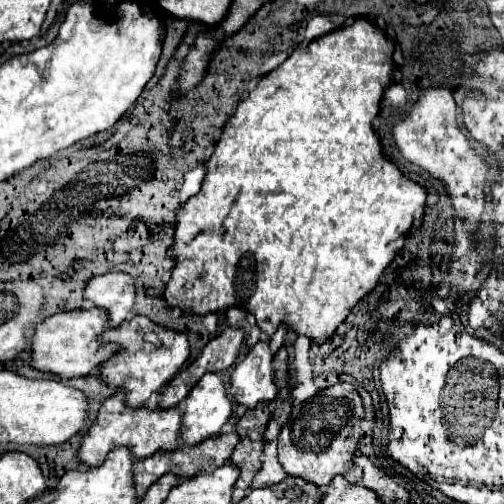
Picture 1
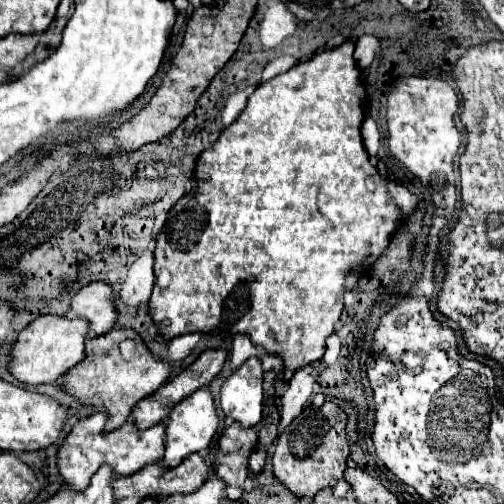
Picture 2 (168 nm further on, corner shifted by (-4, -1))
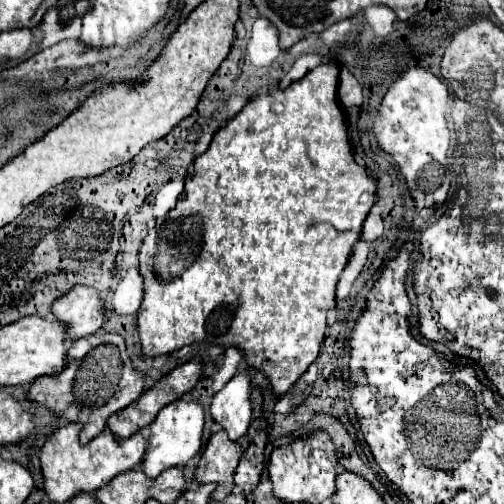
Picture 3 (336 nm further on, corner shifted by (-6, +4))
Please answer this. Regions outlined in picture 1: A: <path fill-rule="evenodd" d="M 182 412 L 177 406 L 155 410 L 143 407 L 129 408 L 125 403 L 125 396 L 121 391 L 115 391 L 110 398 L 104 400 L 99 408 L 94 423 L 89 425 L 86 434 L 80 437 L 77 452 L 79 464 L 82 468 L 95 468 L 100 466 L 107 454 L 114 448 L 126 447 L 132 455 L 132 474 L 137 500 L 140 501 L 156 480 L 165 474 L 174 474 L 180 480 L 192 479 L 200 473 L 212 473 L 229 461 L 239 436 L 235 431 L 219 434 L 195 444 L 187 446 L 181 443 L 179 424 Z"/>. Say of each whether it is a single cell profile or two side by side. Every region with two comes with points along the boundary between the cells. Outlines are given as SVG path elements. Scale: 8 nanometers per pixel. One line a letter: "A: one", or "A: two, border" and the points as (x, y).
A: two, border (182, 444), (171, 451), (158, 450), (142, 459), (136, 458), (134, 460)

